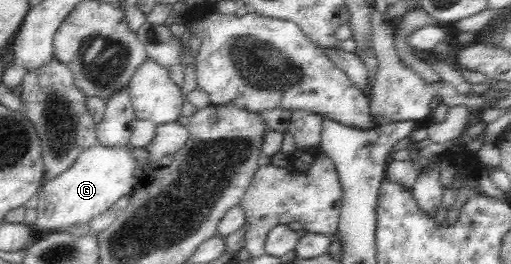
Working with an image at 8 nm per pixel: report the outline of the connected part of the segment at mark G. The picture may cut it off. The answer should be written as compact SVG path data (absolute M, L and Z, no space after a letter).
M101 143L86 148L73 163L73 166L54 180L45 182L41 195L33 203L38 209L38 217L32 225L34 232L73 230L80 223L88 223L122 196L133 193L137 159L133 155L132 144L108 147Z

